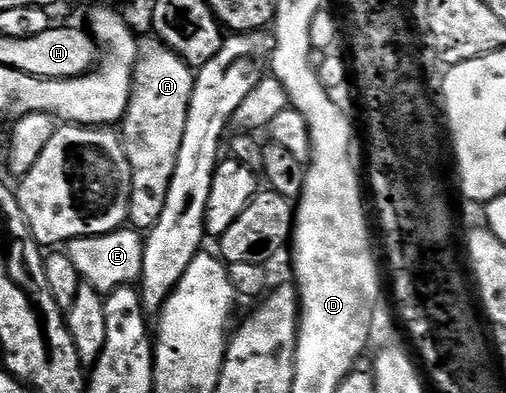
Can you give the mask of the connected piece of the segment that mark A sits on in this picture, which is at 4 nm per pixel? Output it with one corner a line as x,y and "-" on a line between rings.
155,38
139,41
136,70
132,73
132,97
128,99
128,109
122,121
122,139
132,175
128,224
137,230
151,230
162,215
162,206
166,206
166,190
170,190
170,178
174,178
174,165
178,162
182,133
186,131
186,110
190,106
195,81
192,65
171,52
163,42

